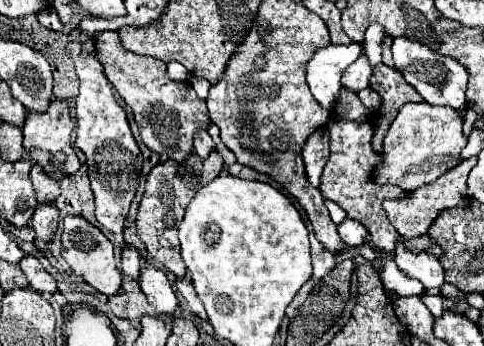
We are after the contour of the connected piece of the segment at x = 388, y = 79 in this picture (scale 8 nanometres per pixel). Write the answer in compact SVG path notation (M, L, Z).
M378 63L372 69L370 77L370 89L374 89L382 97L382 105L376 113L370 115L370 123L376 125L372 147L376 153L382 151L382 139L388 131L392 119L396 117L396 111L406 103L418 103L422 97L400 77L400 73L384 63Z

